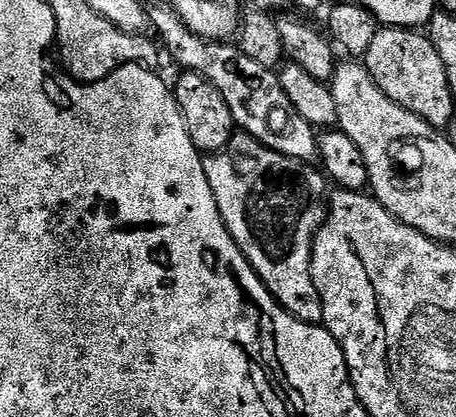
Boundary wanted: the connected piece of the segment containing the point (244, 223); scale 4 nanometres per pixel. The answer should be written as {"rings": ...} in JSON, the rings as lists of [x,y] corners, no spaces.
{"rings":[[[237,131],[233,134],[231,141],[227,144],[225,149],[217,153],[212,158],[213,161],[204,166],[203,171],[209,176],[209,189],[212,197],[217,203],[217,209],[221,222],[224,223],[226,229],[233,237],[233,243],[238,245],[242,251],[244,251],[246,257],[249,258],[249,262],[257,270],[261,280],[264,281],[265,286],[269,289],[270,293],[281,302],[294,316],[300,317],[302,321],[312,322],[314,319],[320,318],[323,313],[322,304],[322,290],[319,288],[318,282],[314,280],[313,276],[313,245],[317,241],[317,233],[324,227],[325,221],[329,218],[329,205],[327,204],[327,193],[325,197],[325,191],[327,189],[327,177],[320,168],[316,169],[317,165],[300,161],[297,158],[291,158],[287,155],[280,153],[279,151],[270,148],[269,145],[258,141],[252,135],[247,132]]]}

